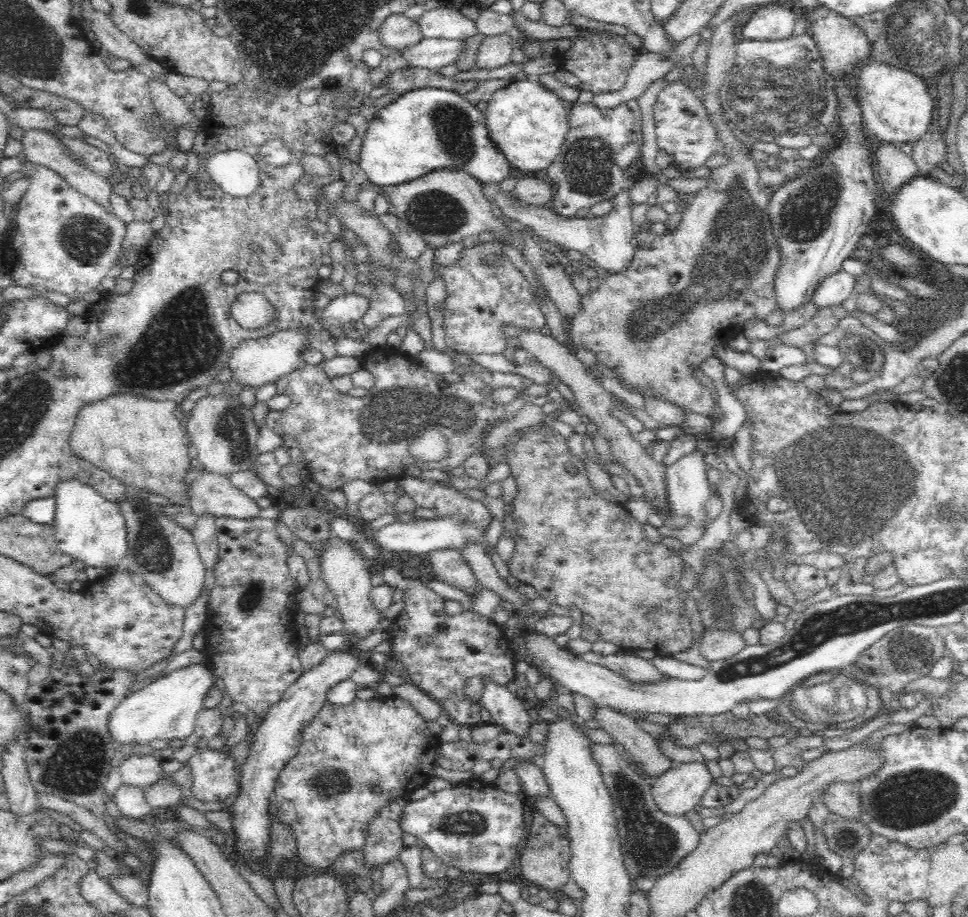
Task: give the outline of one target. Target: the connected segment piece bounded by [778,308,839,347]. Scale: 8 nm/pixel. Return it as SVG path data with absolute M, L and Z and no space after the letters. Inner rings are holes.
M831 309L818 310L808 322L799 328L796 327L785 332L784 336L778 339L782 340L782 343L802 347L807 343L816 341L819 336L832 332L838 321L839 319Z

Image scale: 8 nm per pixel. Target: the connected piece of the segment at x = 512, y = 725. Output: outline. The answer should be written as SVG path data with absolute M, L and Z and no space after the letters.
M488 680L488 688L482 698L482 707L490 713L490 724L498 726L502 733L508 732L519 738L529 736L535 720L532 710L512 694L506 687L500 688Z

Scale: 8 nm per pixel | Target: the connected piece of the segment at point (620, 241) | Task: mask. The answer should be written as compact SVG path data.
M485 187L485 194L488 199L495 199L496 204L503 211L508 220L519 221L522 225L531 227L540 237L560 247L576 250L582 253L584 259L590 259L597 265L597 270L602 272L604 276L626 276L632 262L636 250L631 246L631 240L634 238L636 229L631 221L631 209L629 208L628 193L618 195L612 202L617 206L615 211L603 216L595 217L592 220L587 218L574 218L567 220L559 218L551 208L547 206L526 206L519 208L515 204L511 204L510 195L499 190L499 187Z

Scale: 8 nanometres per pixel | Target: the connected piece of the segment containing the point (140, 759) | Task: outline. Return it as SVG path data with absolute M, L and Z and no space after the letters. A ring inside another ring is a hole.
M130 756L126 757L124 762L117 768L120 773L122 785L128 787L145 787L160 782L165 776L162 762L149 756Z

